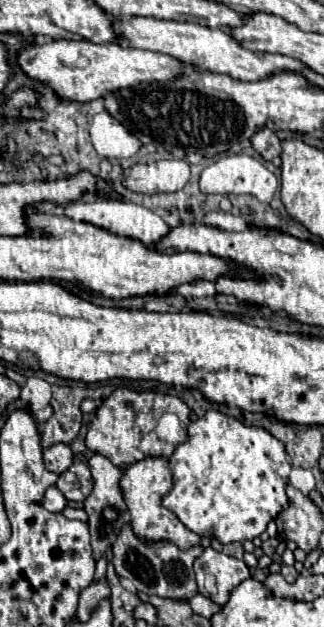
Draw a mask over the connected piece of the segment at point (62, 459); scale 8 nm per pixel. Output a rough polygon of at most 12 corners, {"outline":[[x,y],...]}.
{"outline":[[65,443],[43,451],[43,463],[57,475],[73,463],[71,447]]}

